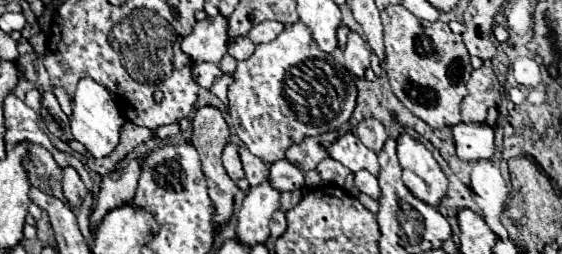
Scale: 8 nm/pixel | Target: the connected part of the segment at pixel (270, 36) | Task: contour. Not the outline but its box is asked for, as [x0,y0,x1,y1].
[248,20,284,44]

